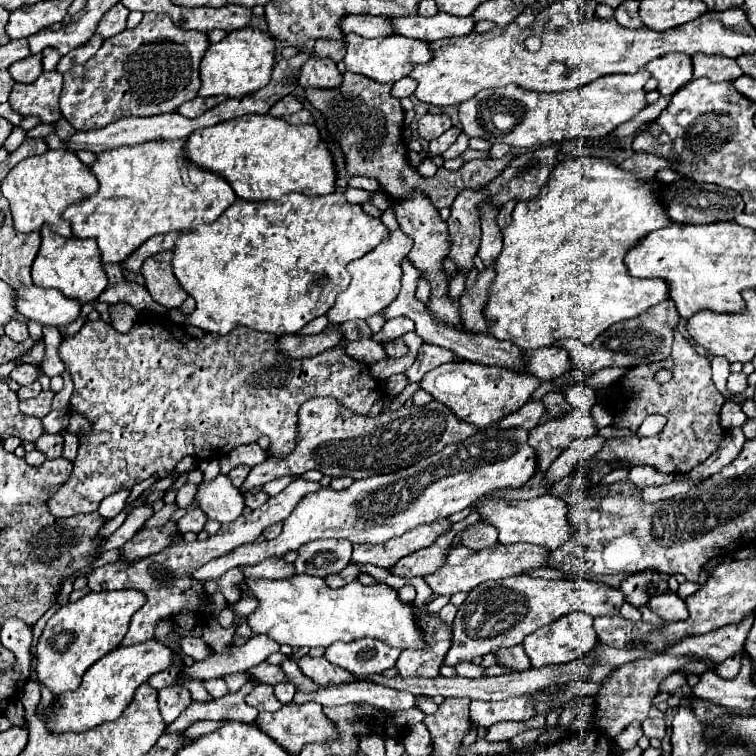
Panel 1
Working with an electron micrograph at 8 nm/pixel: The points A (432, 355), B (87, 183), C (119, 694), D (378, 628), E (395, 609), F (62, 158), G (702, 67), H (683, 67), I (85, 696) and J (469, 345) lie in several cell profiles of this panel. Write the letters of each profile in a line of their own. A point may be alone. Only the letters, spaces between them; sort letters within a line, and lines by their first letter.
A
B F
C I
D E
G
H
J

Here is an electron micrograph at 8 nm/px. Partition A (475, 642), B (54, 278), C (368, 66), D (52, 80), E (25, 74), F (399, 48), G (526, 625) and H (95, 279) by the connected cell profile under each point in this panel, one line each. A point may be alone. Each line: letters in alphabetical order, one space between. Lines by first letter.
A G
B H
C F
D
E

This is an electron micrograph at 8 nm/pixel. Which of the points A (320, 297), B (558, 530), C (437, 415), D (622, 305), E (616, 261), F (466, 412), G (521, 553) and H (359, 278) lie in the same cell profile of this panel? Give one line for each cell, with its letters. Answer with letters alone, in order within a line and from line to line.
A
B
C
D E
F
G
H

